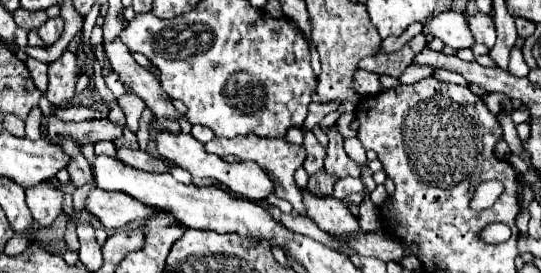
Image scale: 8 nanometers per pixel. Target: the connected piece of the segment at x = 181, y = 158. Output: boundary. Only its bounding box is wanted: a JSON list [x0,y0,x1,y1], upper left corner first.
[151,122,275,200]

